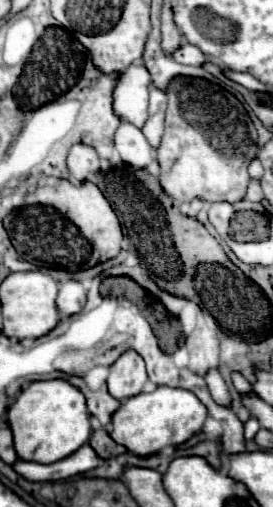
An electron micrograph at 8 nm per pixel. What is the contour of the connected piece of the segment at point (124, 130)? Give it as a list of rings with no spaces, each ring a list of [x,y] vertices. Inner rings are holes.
[[[121,122],[115,132],[115,148],[119,150],[123,162],[133,168],[147,168],[155,160],[155,150],[149,142],[145,142],[143,132],[129,122]]]

